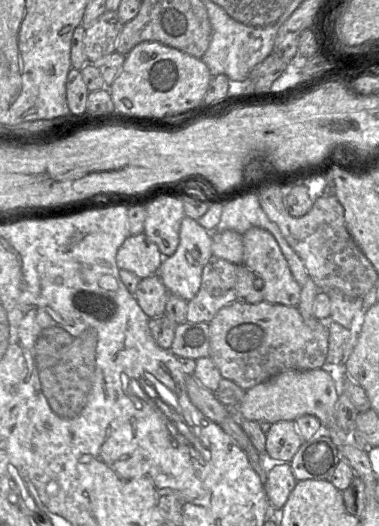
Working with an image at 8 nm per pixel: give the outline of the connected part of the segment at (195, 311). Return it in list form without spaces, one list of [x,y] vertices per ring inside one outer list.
[[[212,256],[205,265],[197,295],[188,302],[186,322],[210,323],[226,305],[237,300],[237,265]]]

